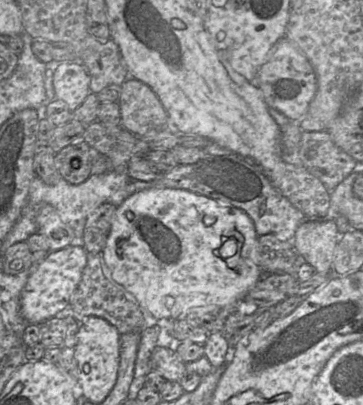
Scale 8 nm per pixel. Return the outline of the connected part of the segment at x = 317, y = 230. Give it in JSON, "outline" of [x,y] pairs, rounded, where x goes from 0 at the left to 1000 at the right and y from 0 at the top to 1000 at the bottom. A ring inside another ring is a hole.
{"outline":[[[843,541],[821,558],[807,602],[873,674],[909,681],[926,605],[942,588],[917,541]]]}

